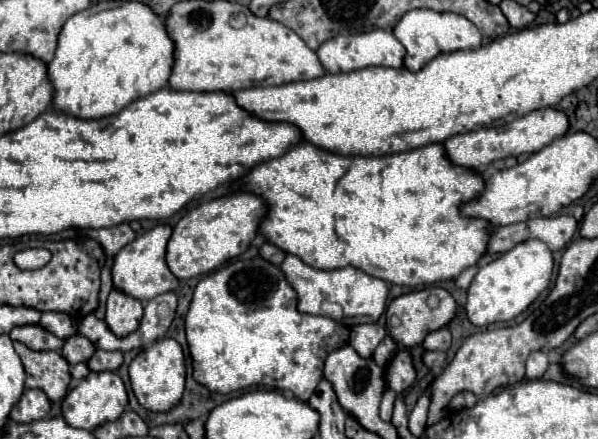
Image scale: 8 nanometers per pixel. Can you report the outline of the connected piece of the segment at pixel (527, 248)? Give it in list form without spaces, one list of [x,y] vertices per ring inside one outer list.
[[[525,240],[519,242],[509,252],[501,254],[497,260],[479,268],[467,290],[465,312],[471,324],[487,326],[493,322],[507,322],[519,316],[547,286],[553,272],[553,256],[545,242]]]

